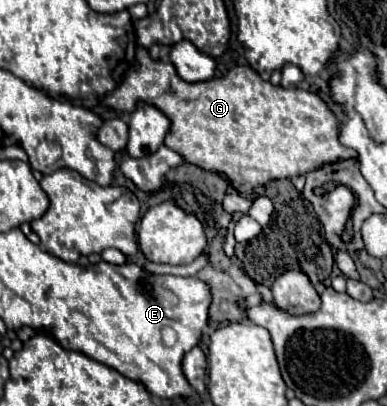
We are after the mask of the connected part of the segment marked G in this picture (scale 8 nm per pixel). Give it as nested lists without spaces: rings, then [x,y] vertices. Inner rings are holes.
[[[138,47],[136,61],[122,79],[122,83],[112,93],[100,97],[100,103],[110,111],[132,113],[136,109],[136,103],[140,101],[158,107],[170,119],[170,131],[164,139],[166,147],[176,151],[186,163],[198,165],[206,171],[224,173],[234,185],[234,189],[248,197],[254,197],[256,189],[272,179],[290,179],[296,175],[306,175],[308,171],[318,169],[326,163],[356,157],[354,149],[340,145],[336,117],[332,111],[328,111],[328,107],[318,95],[308,93],[304,89],[284,89],[280,85],[272,85],[248,65],[236,65],[224,77],[186,83],[178,77],[172,63],[154,61],[148,49]]]

